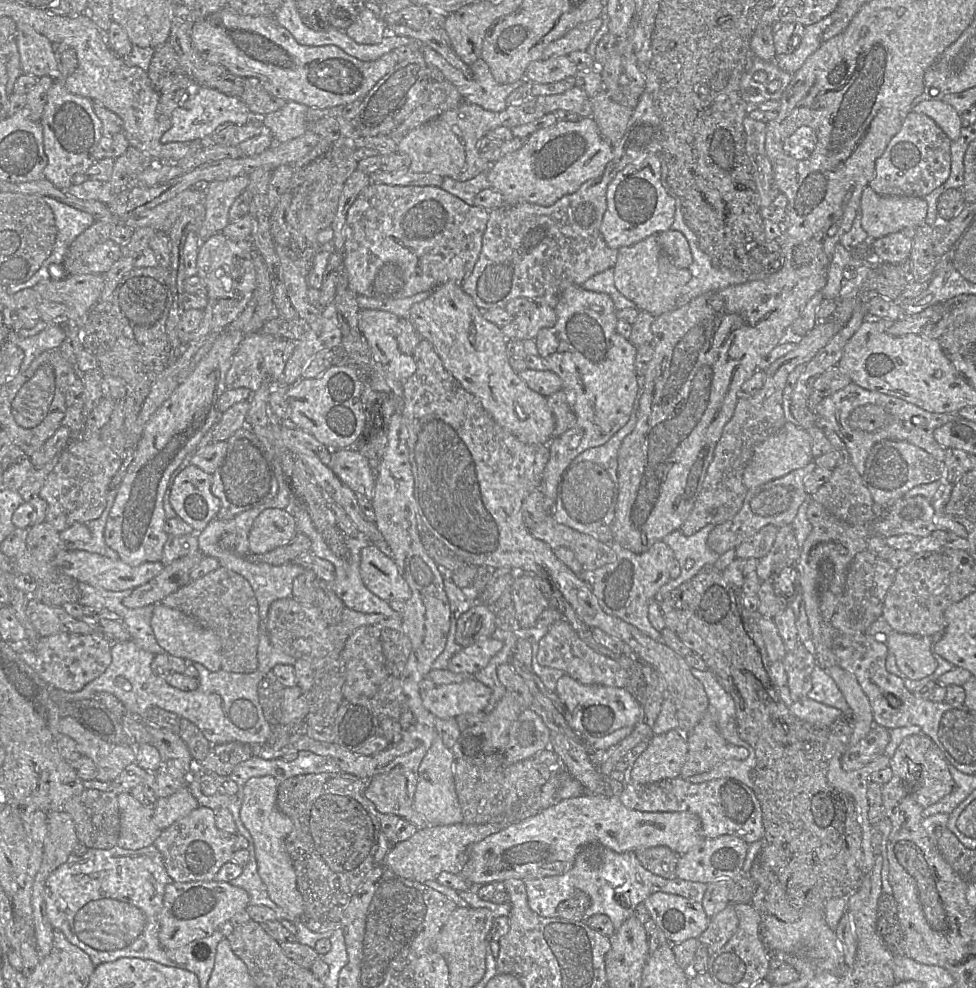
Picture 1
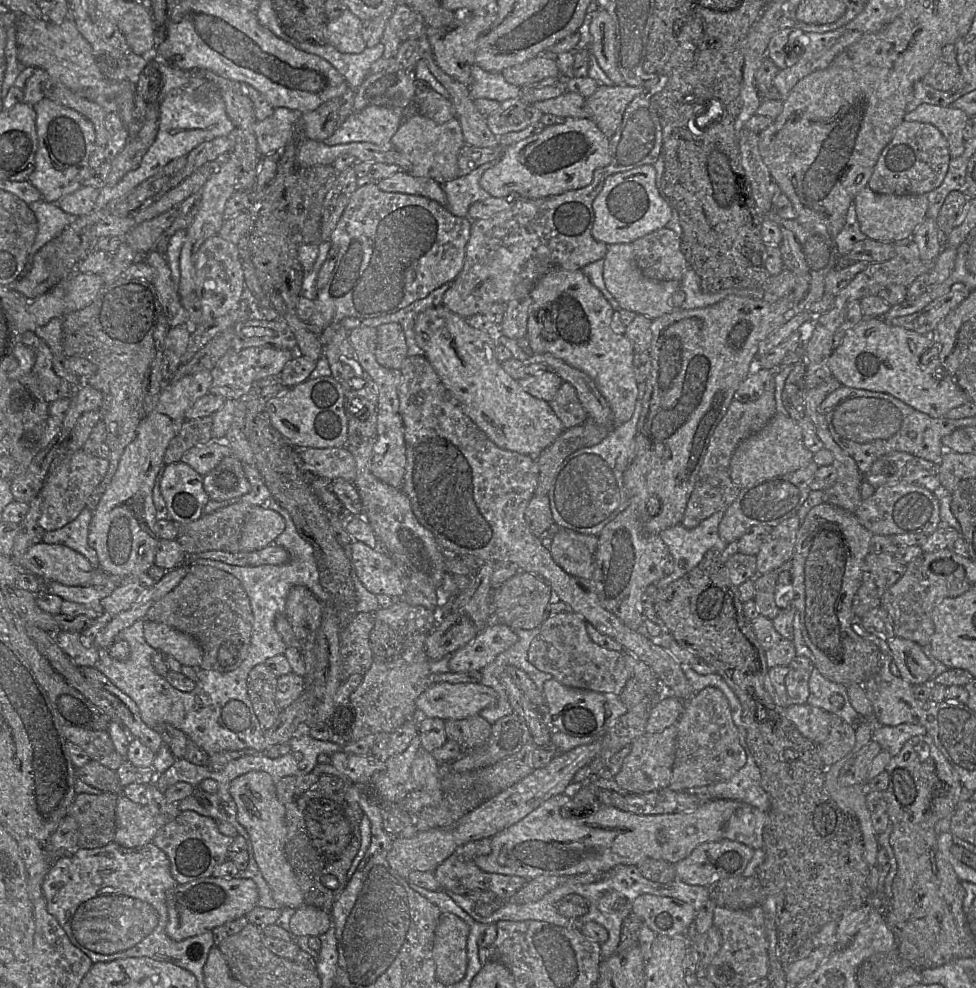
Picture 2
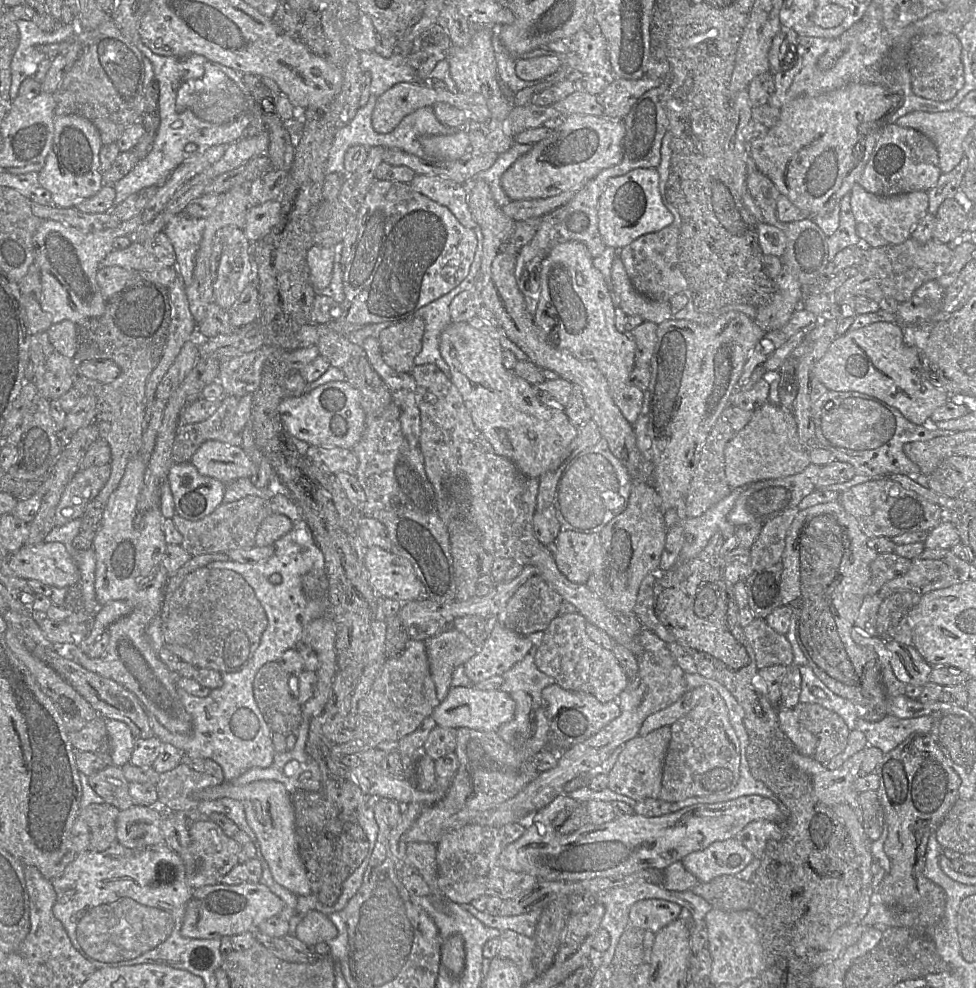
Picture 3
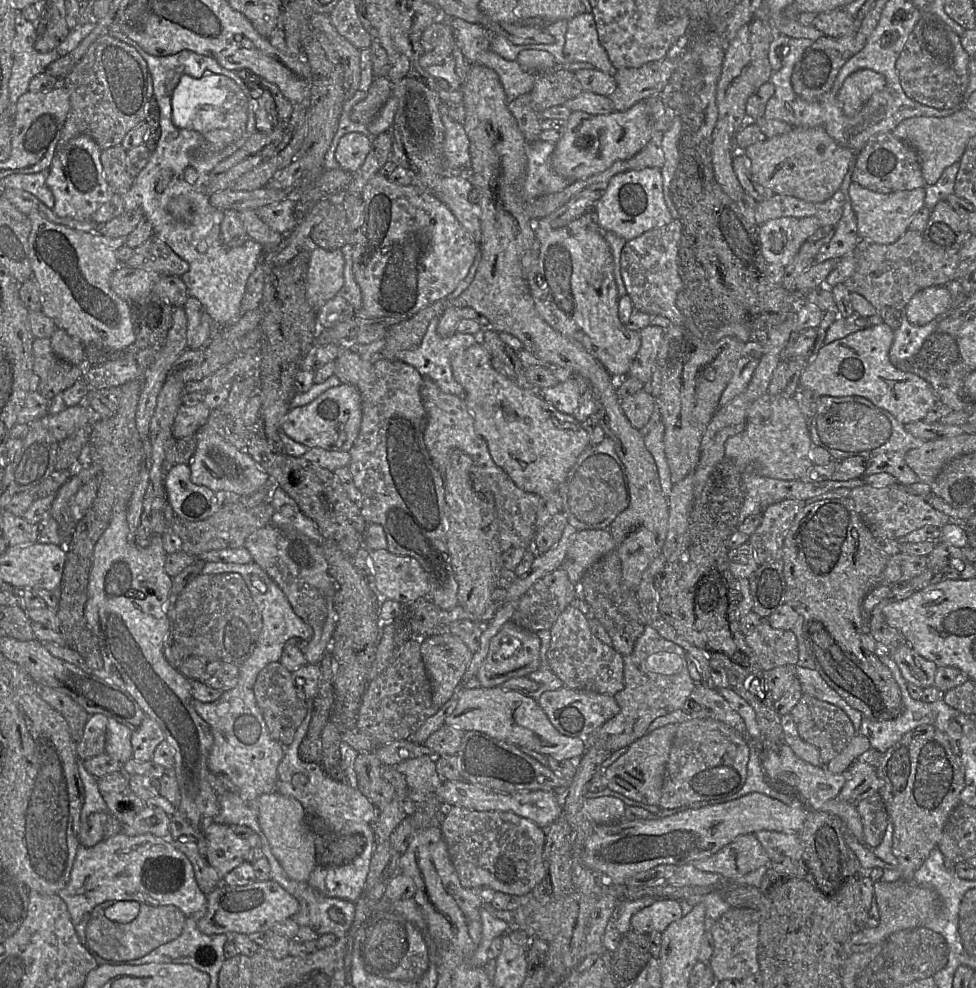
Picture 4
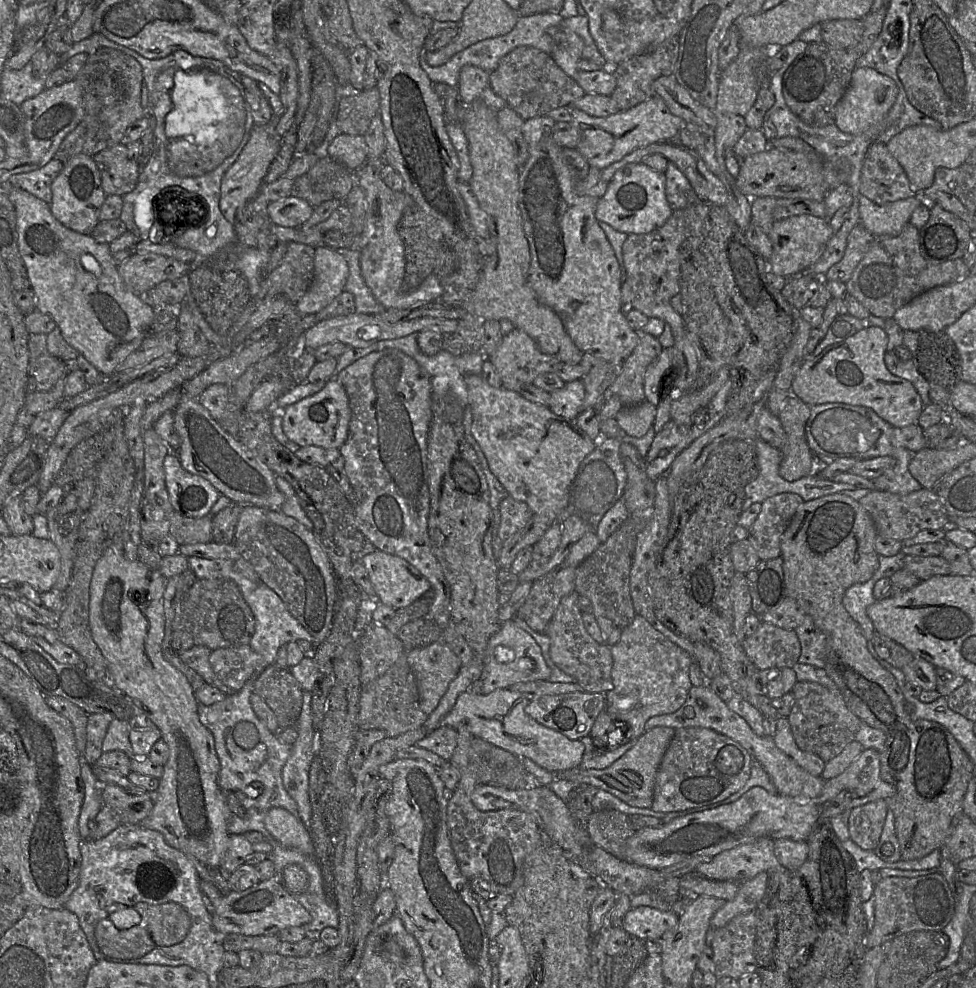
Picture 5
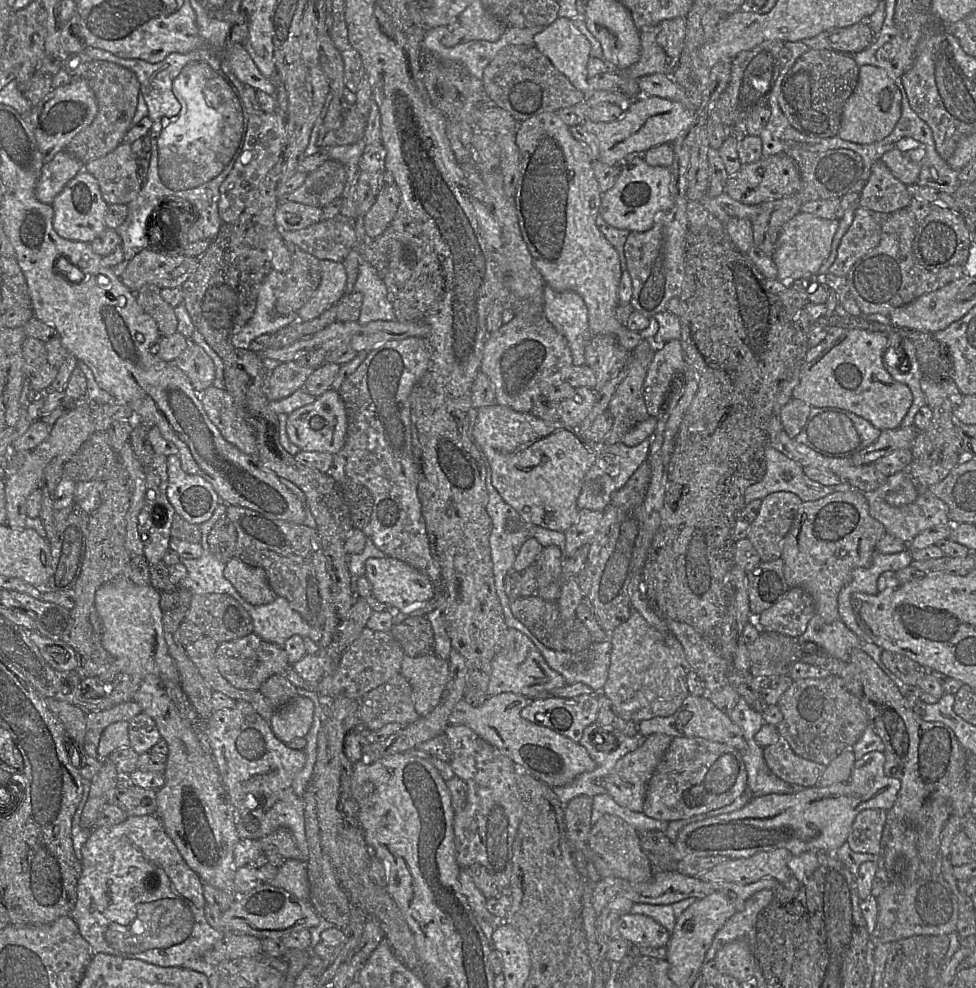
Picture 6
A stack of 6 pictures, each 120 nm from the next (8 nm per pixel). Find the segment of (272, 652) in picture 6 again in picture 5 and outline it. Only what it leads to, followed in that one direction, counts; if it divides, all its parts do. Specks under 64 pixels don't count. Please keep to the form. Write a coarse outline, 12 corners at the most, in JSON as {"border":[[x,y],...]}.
{"border":[[250,644],[212,650],[218,679],[235,692],[266,668]]}

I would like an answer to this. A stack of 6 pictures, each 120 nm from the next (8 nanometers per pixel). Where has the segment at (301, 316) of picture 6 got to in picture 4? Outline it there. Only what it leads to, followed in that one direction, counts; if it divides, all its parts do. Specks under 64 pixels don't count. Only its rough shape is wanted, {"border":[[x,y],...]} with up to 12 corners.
{"border":[[315,246],[305,280],[306,300],[319,309],[344,283],[340,249]]}

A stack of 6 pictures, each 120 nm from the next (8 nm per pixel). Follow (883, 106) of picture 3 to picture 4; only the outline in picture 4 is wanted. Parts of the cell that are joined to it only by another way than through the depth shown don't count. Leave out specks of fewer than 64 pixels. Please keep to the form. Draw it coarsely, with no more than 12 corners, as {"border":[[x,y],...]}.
{"border":[[821,127],[743,152],[775,194],[830,199],[856,152]]}

